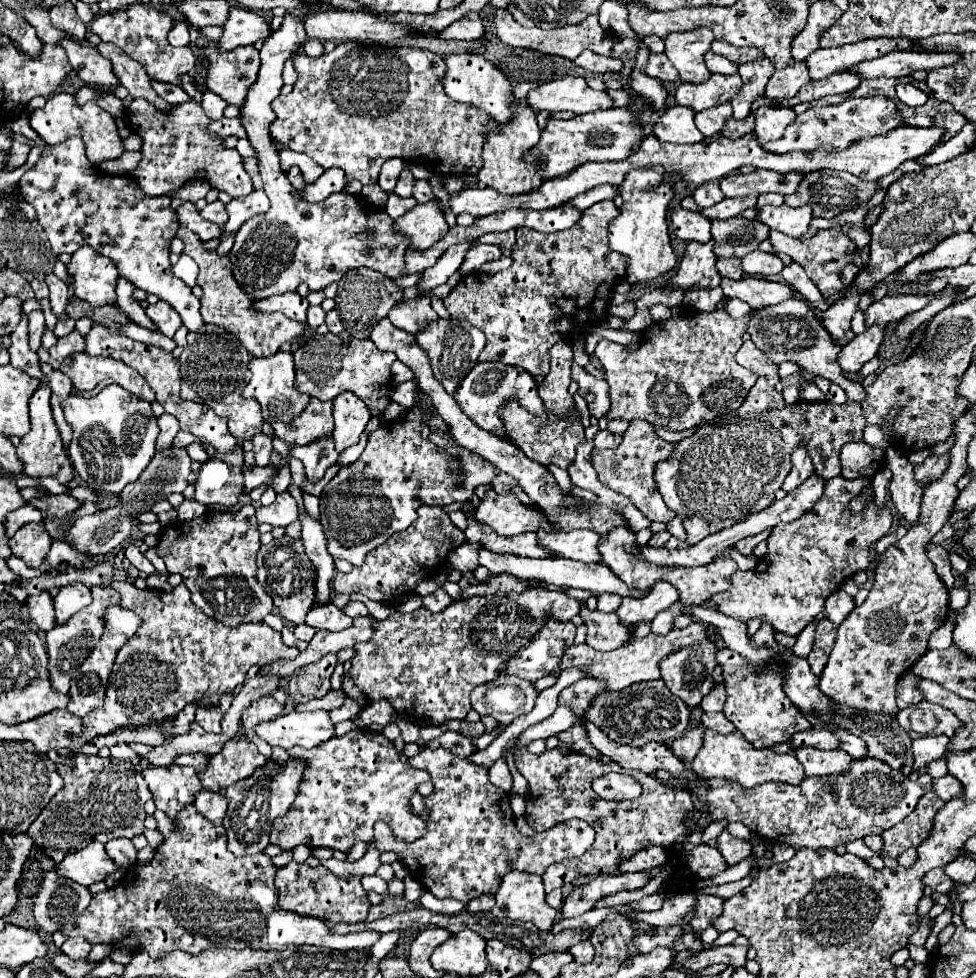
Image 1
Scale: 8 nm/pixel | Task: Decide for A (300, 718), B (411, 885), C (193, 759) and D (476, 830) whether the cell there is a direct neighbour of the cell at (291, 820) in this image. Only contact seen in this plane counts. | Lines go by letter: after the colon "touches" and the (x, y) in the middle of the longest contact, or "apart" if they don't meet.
A: touches (311, 747)
B: apart
C: apart
D: touches (393, 835)

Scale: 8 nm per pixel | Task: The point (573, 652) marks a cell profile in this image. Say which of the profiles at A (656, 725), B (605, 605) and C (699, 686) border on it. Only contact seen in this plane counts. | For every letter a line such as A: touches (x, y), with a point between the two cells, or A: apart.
A: touches (633, 683)
B: apart
C: touches (677, 651)

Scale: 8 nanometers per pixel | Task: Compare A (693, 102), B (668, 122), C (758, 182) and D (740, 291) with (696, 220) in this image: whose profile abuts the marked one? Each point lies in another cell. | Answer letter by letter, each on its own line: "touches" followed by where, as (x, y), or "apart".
A: apart
B: apart
C: apart
D: apart

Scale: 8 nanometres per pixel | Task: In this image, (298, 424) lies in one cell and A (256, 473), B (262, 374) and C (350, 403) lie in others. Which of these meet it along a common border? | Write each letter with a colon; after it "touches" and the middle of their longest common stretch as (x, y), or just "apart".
A: apart
B: touches (295, 417)
C: touches (332, 416)

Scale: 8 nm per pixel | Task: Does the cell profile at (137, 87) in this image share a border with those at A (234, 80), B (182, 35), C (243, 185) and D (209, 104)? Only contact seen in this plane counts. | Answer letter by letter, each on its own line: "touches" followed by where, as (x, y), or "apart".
A: apart
B: apart
C: touches (153, 104)
D: apart

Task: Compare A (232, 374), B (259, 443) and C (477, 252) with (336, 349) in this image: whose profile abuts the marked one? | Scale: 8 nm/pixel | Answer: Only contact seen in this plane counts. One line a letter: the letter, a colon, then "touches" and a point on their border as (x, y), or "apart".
A: apart
B: apart
C: apart

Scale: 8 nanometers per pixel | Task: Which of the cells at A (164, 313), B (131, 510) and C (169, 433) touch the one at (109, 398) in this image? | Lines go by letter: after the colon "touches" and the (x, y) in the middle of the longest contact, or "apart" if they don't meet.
A: apart
B: touches (140, 473)
C: touches (158, 434)

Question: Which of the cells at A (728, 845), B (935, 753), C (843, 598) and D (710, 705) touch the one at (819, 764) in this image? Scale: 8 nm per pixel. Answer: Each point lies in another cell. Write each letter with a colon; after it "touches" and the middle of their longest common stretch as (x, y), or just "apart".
A: apart
B: apart
C: apart
D: apart

